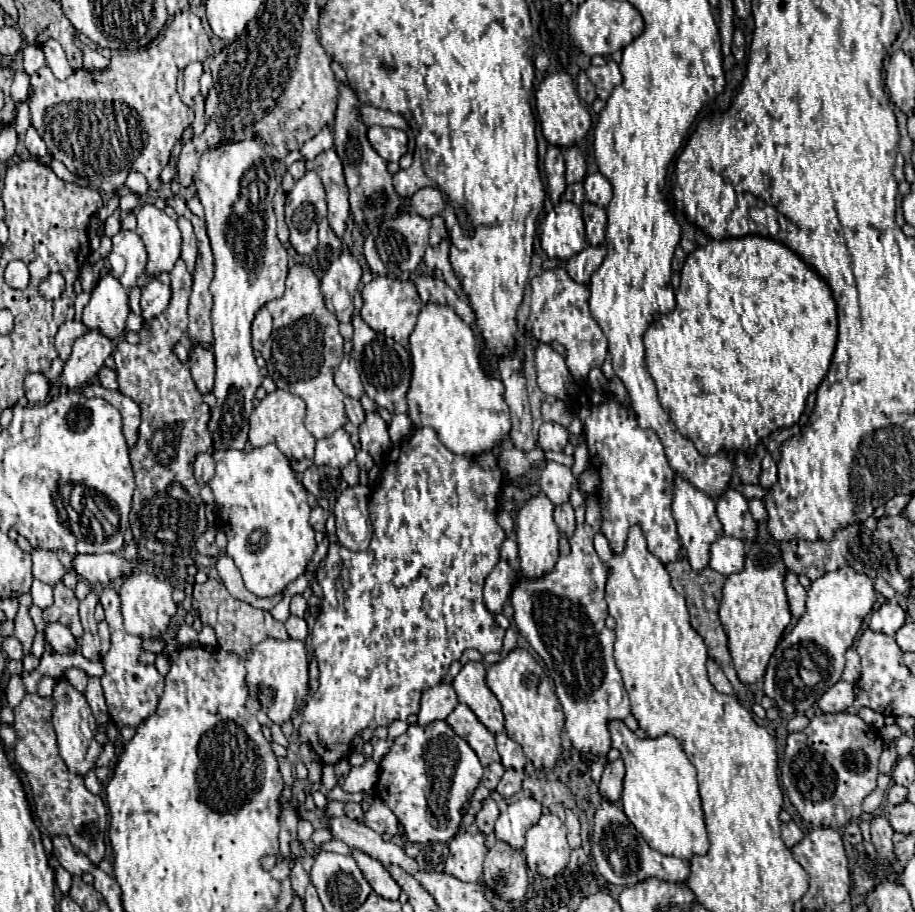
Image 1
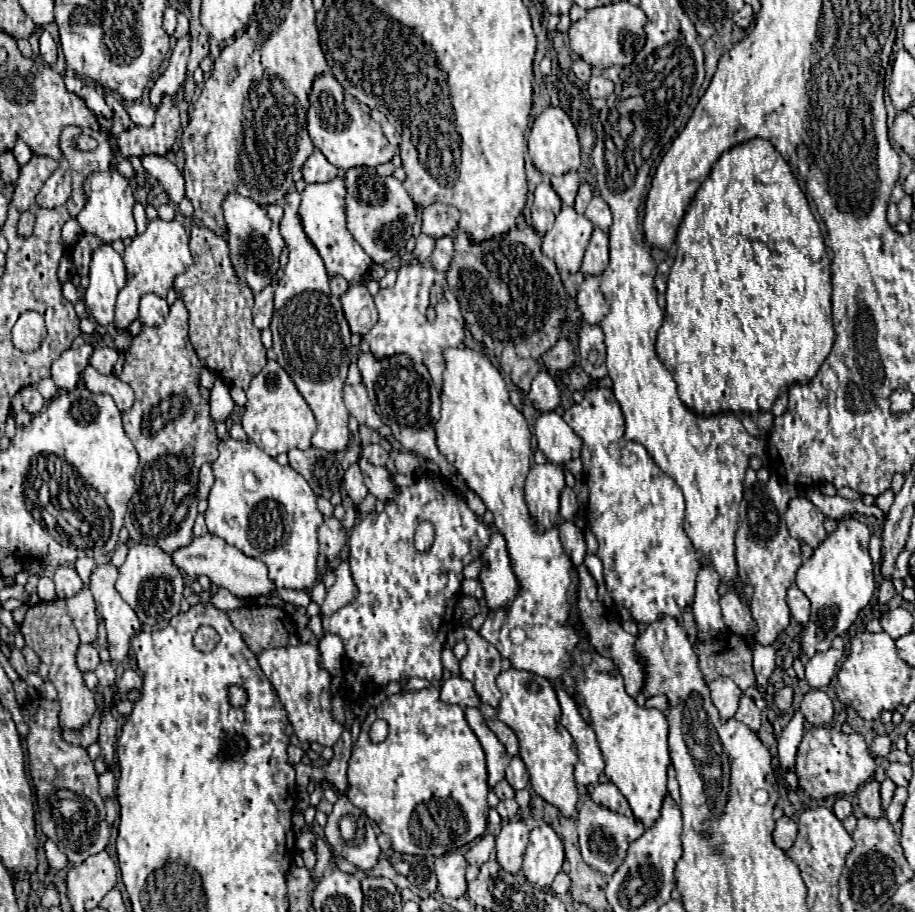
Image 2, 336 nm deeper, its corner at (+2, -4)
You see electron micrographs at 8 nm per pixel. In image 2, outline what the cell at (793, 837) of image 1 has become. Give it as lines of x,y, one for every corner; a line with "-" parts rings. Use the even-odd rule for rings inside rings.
782,817
782,819
776,821
774,843
776,843
780,849
788,851
788,849
794,845
794,841
796,841
796,833
798,833
796,823
794,823
790,817

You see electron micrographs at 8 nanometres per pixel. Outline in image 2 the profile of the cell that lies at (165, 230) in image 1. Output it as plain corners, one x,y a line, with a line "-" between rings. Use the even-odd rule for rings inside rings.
154,219
148,221
148,227
142,235
138,235
130,247
124,251
124,265
128,283
120,291
116,301
116,313
114,313
114,327
128,329
130,323
138,317
138,303
144,293
156,293
160,297
166,297
168,289
174,283
174,277
184,273
192,265
192,257
188,251
188,235
180,221
162,221

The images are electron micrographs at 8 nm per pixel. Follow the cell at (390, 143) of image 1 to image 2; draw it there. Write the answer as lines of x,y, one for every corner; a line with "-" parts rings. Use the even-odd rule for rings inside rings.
320,75
310,93
310,109
308,109
308,133
318,151
326,155
326,159
338,169
352,167
376,167
392,161
396,147
392,147
382,133
382,127
358,105
358,101
340,87
340,83
330,75

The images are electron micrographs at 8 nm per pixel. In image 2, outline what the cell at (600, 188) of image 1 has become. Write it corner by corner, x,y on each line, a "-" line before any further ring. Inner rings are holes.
598,195
590,201
590,205
586,207
584,215
586,215
586,217
588,217
596,227
600,227
602,231
608,231
608,229
610,229
610,225
612,225
610,207
608,207
608,205
606,205
606,201
604,201
602,197
598,197

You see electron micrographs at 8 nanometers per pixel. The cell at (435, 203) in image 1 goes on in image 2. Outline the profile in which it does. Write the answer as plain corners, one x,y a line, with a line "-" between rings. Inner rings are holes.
432,203
422,213
422,233
434,239
452,235
456,223
458,223
458,209
444,203

